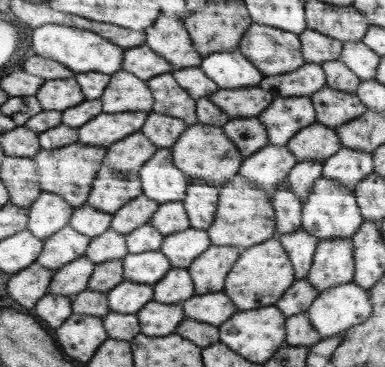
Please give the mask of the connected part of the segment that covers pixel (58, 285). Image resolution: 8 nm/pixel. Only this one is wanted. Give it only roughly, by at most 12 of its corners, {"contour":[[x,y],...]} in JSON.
{"contour":[[82,256],[54,272],[48,293],[70,298],[88,290],[96,270]]}

